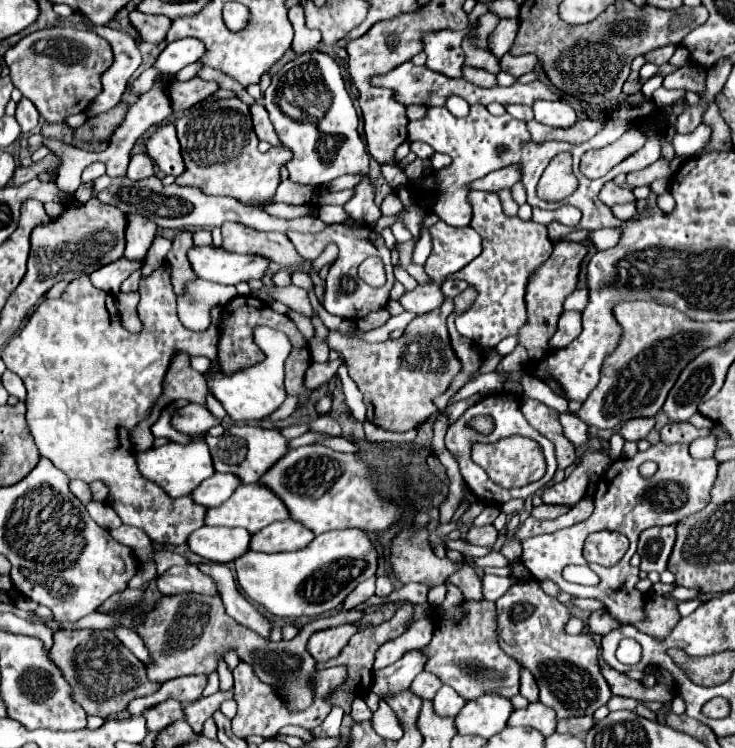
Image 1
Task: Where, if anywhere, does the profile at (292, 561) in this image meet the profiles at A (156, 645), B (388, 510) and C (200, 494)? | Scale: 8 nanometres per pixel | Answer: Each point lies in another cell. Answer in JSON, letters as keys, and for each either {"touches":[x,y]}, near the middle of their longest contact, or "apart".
{"A":{"touches":[321,615]},"B":{"touches":[344,528]},"C":"apart"}

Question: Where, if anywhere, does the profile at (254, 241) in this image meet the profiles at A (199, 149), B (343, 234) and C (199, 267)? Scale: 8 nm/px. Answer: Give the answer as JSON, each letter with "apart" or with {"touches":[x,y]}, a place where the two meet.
{"A":"apart","B":{"touches":[294,247]},"C":{"touches":[245,253]}}

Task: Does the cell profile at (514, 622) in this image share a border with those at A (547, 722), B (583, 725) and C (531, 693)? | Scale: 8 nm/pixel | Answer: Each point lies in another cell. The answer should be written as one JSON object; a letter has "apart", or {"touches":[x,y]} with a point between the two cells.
{"A":{"touches":[548,707]},"B":{"touches":[574,716]},"C":{"touches":[534,681]}}

